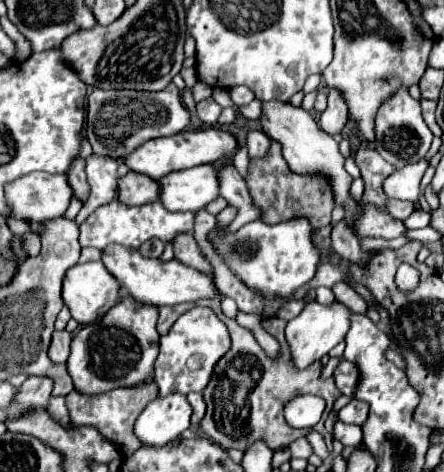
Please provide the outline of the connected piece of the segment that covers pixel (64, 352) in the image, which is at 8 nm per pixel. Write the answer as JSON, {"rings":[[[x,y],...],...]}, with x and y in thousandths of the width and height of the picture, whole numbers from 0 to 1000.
{"rings":[[[151,699],[119,703],[119,720],[110,733],[110,758],[124,771],[146,771],[155,758],[155,733],[160,733],[160,708]]]}

